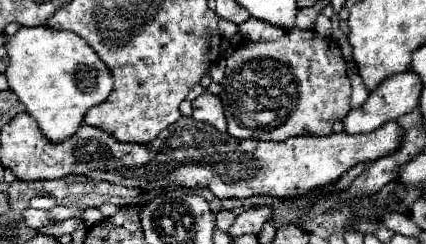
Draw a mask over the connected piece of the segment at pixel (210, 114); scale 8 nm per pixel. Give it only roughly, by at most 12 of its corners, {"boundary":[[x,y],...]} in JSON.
{"boundary":[[205,91],[193,101],[193,119],[227,131],[221,99]]}

